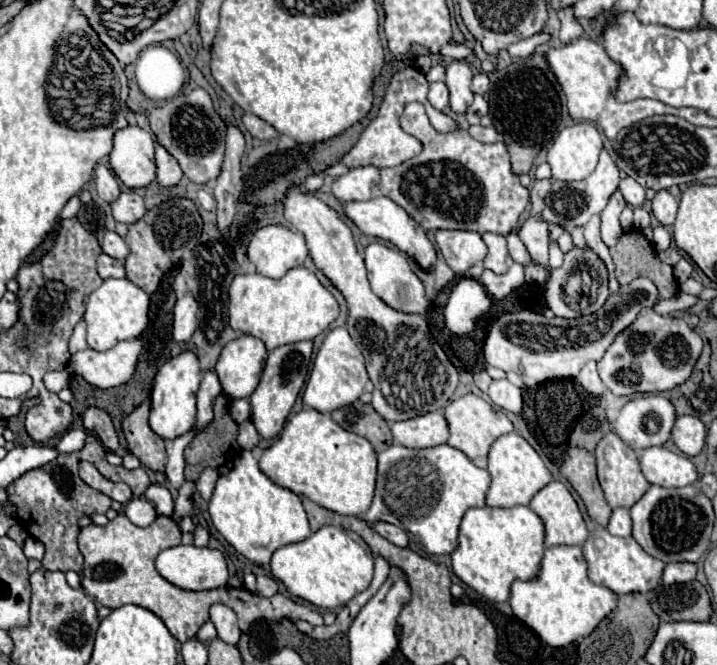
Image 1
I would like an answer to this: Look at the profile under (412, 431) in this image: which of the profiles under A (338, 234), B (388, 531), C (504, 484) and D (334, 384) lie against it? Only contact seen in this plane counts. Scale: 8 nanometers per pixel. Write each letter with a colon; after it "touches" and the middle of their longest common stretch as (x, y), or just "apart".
A: touches (411, 417)
B: apart
C: apart
D: apart

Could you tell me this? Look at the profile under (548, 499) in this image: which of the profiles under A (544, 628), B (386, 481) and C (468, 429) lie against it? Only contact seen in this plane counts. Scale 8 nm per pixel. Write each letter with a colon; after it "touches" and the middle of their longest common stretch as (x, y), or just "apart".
A: touches (564, 544)
B: apart
C: apart

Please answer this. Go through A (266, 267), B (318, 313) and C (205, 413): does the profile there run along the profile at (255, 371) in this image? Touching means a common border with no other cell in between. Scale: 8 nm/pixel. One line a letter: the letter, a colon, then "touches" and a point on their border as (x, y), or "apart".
A: apart
B: touches (258, 338)
C: touches (219, 380)

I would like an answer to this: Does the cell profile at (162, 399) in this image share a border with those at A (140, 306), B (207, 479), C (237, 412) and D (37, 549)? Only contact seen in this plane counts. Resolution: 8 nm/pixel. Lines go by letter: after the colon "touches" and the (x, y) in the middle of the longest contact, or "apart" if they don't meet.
A: apart
B: apart
C: apart
D: apart

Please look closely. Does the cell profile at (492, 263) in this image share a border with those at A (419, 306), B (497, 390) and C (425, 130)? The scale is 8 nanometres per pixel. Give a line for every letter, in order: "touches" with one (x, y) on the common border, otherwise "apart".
A: apart
B: apart
C: touches (494, 233)

